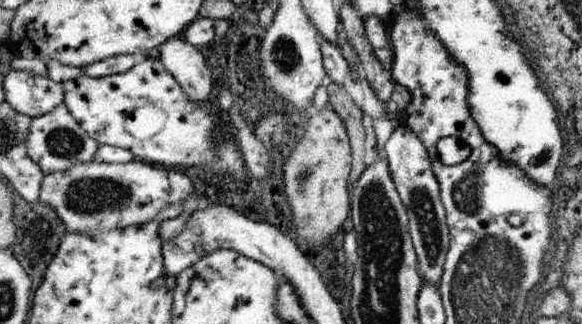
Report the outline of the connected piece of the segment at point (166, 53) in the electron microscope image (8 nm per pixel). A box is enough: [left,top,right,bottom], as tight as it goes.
[160,37,214,103]

